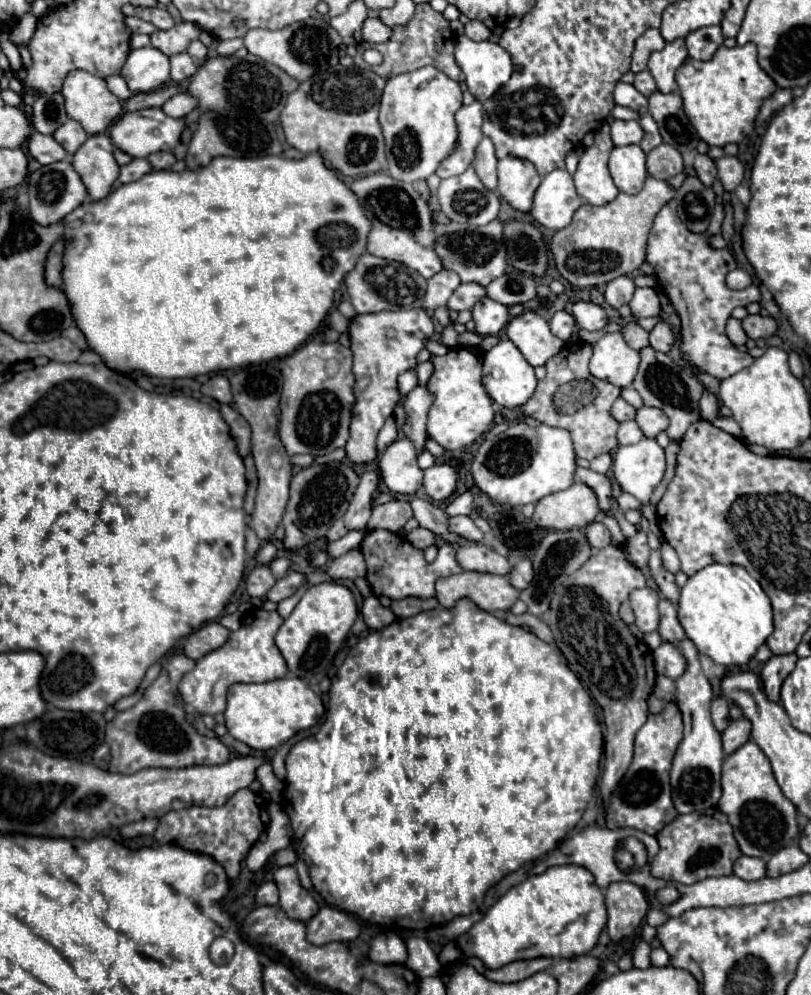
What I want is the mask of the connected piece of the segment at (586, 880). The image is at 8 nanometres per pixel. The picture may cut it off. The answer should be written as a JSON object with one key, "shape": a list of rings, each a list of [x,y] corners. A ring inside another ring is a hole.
{"shape":[[[554,865],[548,867],[540,875],[530,875],[522,883],[514,885],[506,891],[488,911],[486,915],[472,925],[470,933],[464,933],[456,939],[464,957],[478,957],[484,961],[488,969],[504,967],[506,963],[518,959],[534,959],[534,957],[574,957],[586,955],[598,943],[598,935],[606,925],[606,905],[604,895],[594,883],[594,875],[578,865]]]}

